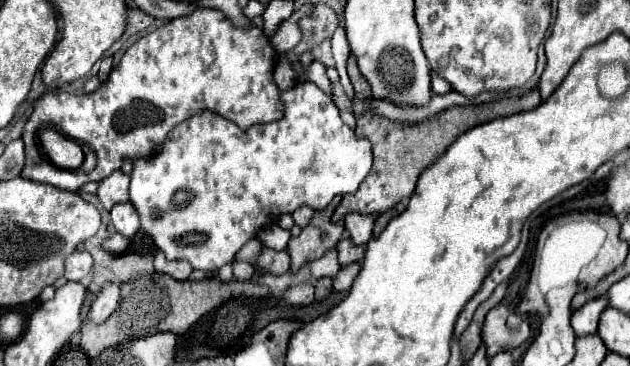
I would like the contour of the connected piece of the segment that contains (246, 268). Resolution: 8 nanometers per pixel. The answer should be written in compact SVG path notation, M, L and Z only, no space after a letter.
M235 261L233 273L235 273L235 279L245 281L245 279L251 279L255 275L255 267L251 263L245 263L245 261Z

